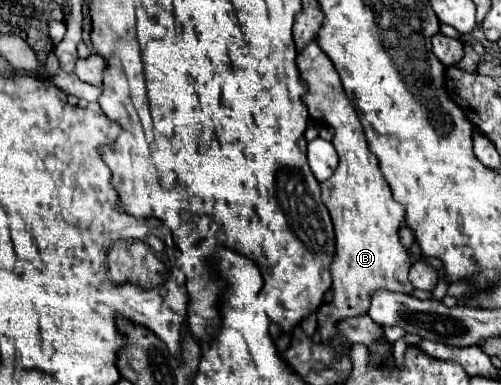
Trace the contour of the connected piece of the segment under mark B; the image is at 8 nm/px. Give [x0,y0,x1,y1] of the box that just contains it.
[297,42,415,344]

